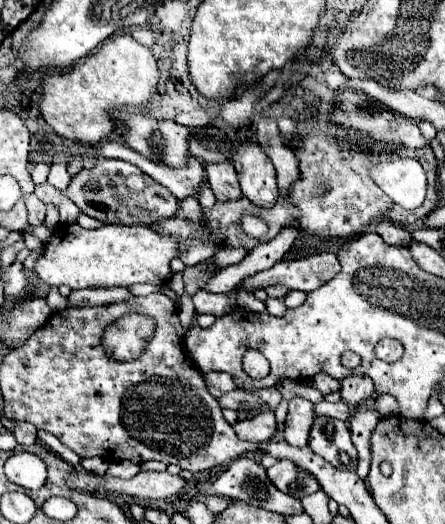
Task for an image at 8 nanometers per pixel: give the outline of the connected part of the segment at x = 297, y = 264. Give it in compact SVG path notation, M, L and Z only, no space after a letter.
M332 252L312 254L302 260L284 260L274 264L268 270L262 270L254 276L242 280L242 288L246 292L254 292L256 288L268 288L282 284L288 290L316 290L320 284L330 282L340 272L340 262Z

